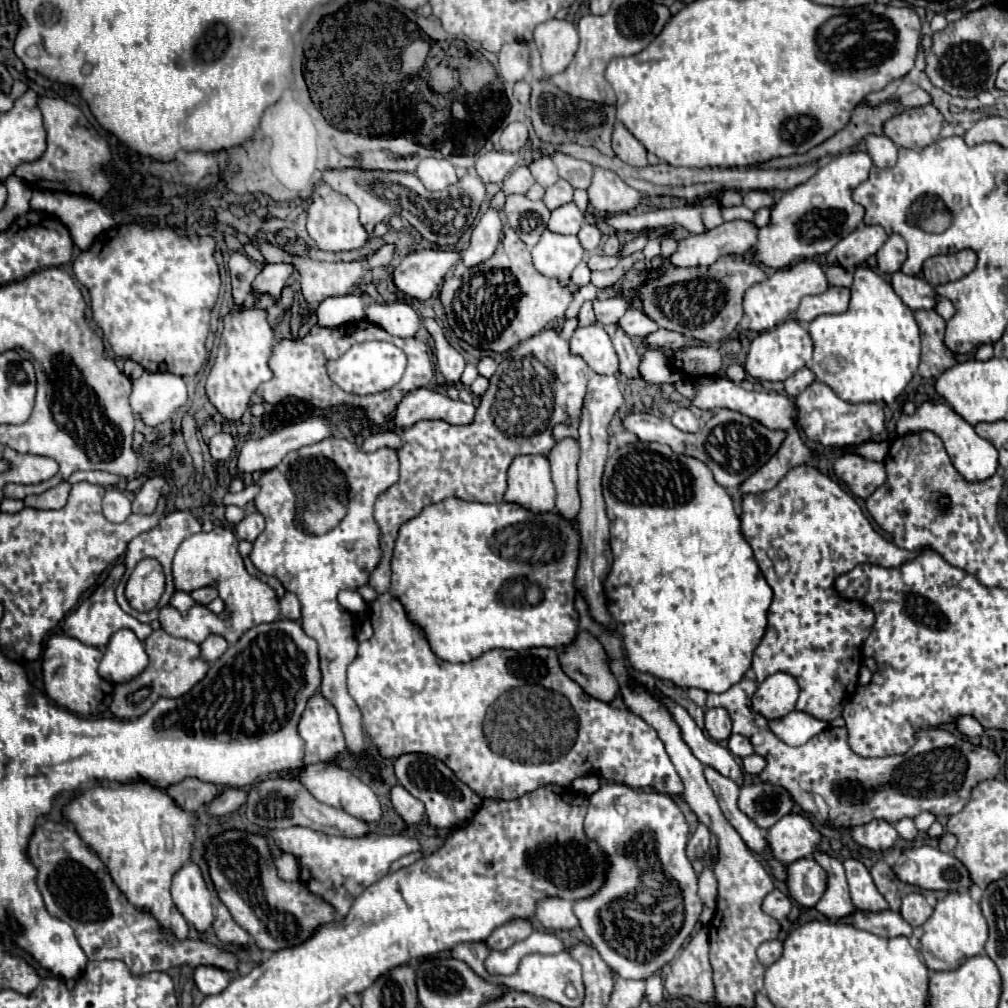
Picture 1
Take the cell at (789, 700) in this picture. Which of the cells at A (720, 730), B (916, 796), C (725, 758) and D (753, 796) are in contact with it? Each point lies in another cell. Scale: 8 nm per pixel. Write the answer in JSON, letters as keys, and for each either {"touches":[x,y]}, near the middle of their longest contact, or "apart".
{"A":"apart","B":{"touches":[754,709]},"C":"apart","D":"apart"}

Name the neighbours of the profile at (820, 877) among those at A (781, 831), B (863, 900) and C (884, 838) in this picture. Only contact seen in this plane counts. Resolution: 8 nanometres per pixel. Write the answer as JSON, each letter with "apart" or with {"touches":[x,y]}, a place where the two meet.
{"A":{"touches":[799,859]},"B":"apart","C":"apart"}

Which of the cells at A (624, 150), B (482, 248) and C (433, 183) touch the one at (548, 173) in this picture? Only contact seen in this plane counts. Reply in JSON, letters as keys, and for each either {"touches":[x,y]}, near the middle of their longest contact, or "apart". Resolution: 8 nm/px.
{"A":"apart","B":"apart","C":"apart"}

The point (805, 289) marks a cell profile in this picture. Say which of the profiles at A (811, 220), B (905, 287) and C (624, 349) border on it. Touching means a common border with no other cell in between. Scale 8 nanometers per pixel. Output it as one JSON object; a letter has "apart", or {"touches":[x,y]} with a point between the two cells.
{"A":{"touches":[785,267]},"B":"apart","C":"apart"}

